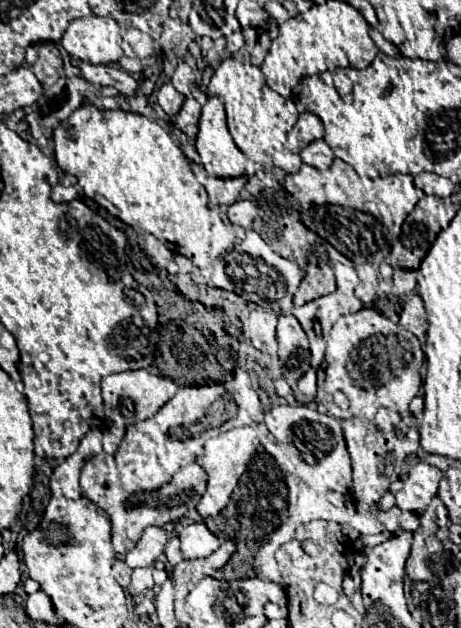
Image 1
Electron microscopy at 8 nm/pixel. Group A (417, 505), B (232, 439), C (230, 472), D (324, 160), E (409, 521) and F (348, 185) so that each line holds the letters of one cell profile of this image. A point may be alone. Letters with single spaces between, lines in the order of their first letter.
A
B C
D
E
F

